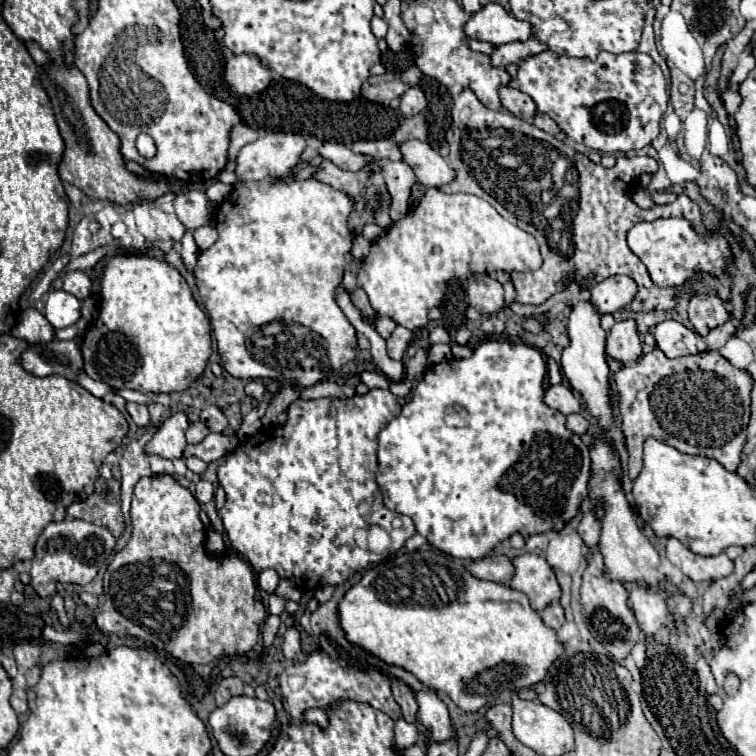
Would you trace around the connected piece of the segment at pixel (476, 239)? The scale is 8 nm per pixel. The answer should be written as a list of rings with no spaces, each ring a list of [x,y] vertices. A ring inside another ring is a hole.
[[[427,189],[421,203],[413,213],[405,217],[405,221],[393,225],[387,231],[387,237],[379,237],[371,243],[371,253],[363,259],[357,281],[369,295],[369,303],[379,317],[391,317],[395,323],[413,331],[417,327],[423,327],[427,323],[427,311],[443,301],[445,285],[449,279],[467,279],[469,275],[487,273],[489,269],[501,269],[509,273],[535,271],[539,267],[541,253],[535,237],[505,221],[487,201],[469,193],[447,195],[439,189]]]

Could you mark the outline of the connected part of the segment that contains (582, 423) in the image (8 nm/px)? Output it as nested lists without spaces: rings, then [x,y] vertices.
[[[571,413],[571,415],[567,415],[567,429],[577,435],[583,435],[591,429],[591,423],[581,413]]]

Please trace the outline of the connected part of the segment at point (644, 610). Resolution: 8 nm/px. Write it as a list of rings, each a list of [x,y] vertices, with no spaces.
[[[633,587],[629,593],[629,607],[645,637],[653,637],[667,621],[665,593],[647,593],[643,587]]]

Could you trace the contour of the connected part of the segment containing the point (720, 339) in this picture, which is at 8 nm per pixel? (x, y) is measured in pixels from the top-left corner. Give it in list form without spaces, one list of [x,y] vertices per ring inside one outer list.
[[[727,321],[727,323],[723,323],[721,327],[711,329],[709,335],[703,337],[703,339],[705,339],[705,343],[709,345],[709,351],[717,351],[717,349],[721,349],[721,347],[725,345],[725,341],[727,341],[733,333],[735,333],[735,327],[733,327],[731,321]]]

